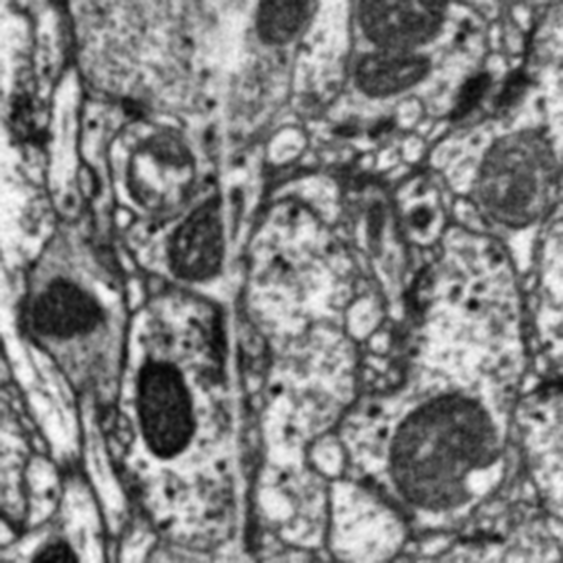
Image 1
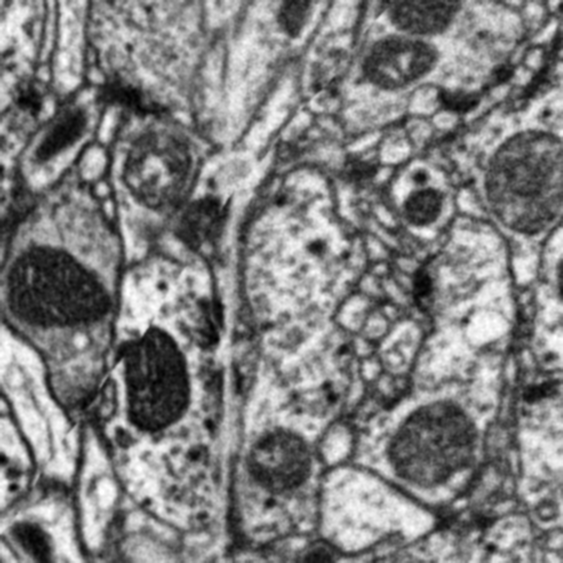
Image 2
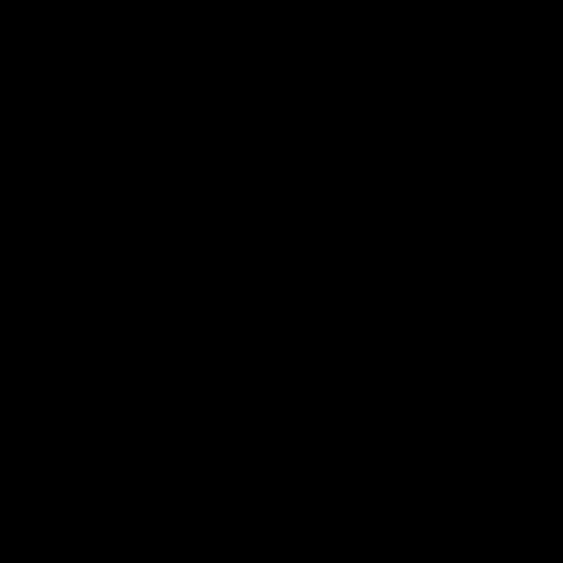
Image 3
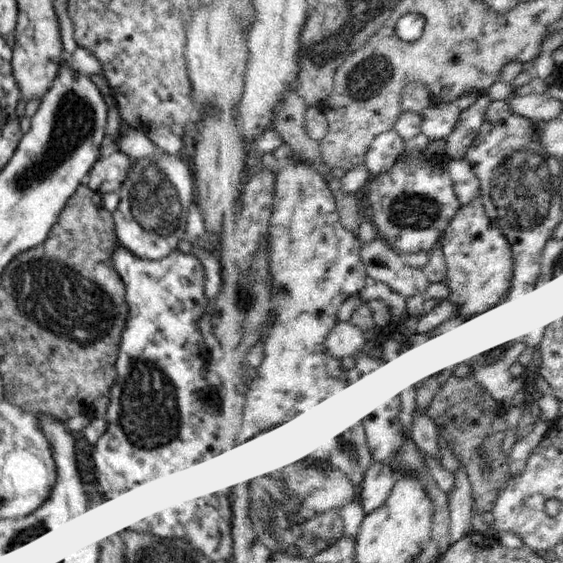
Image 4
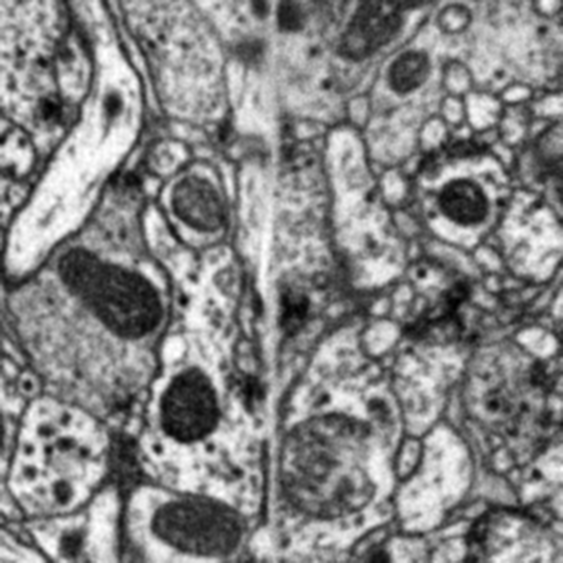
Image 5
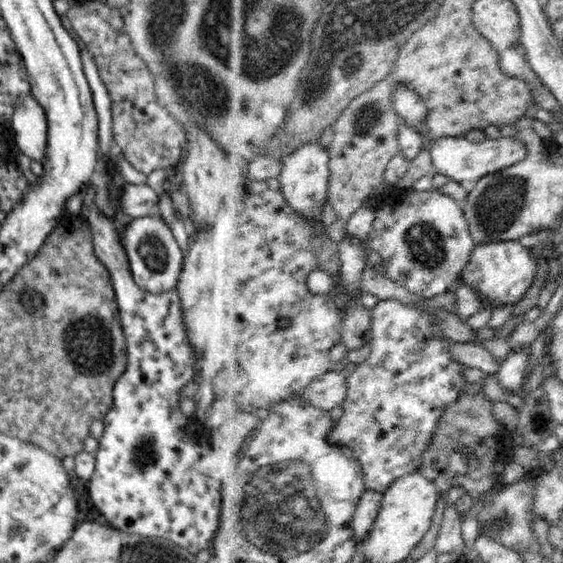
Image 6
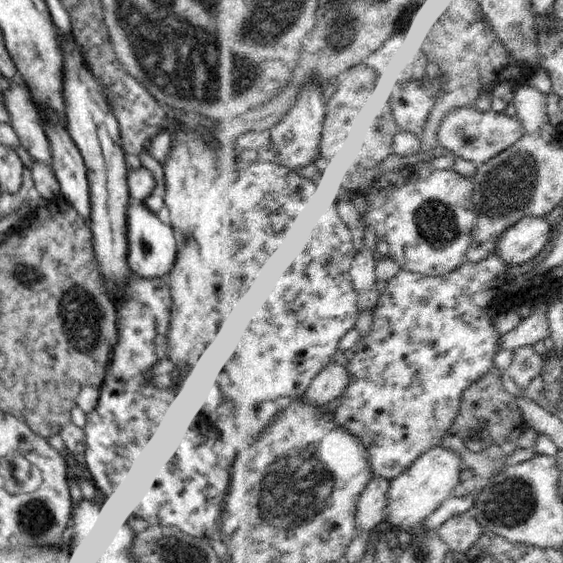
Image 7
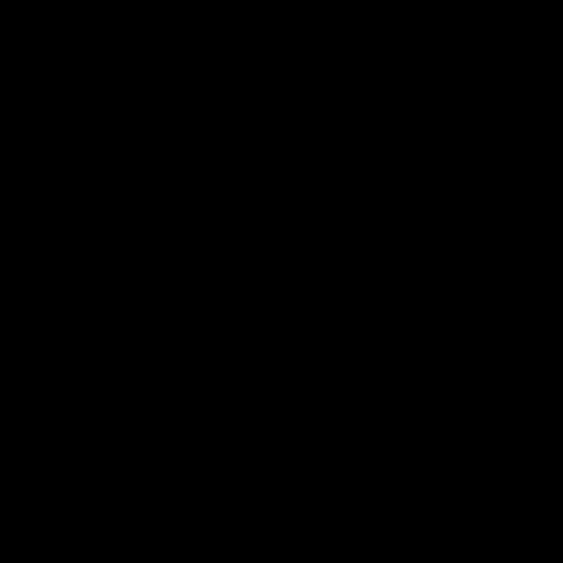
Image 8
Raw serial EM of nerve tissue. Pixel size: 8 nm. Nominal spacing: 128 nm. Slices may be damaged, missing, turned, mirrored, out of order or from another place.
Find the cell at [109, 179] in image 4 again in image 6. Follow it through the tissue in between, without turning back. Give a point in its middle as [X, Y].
[139, 200]

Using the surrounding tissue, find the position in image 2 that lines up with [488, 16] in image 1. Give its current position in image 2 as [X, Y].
[509, 15]

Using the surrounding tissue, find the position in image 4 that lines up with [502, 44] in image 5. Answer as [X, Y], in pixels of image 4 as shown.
[456, 49]

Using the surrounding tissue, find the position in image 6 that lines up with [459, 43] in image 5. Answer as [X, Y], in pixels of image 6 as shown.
[422, 88]

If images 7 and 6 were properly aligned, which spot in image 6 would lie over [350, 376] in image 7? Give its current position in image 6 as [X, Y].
[341, 395]

